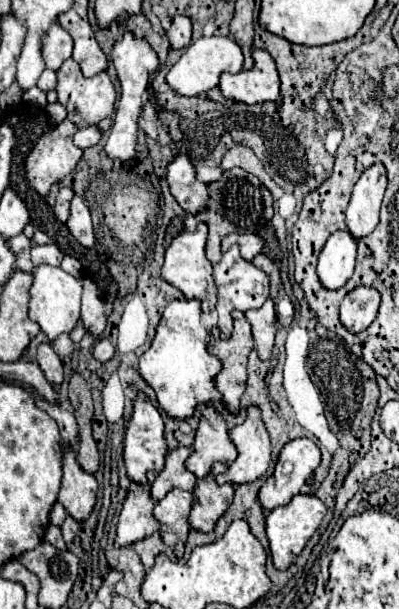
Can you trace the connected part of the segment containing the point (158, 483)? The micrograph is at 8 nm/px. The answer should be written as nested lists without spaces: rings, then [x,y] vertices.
[[[176,448],[166,456],[166,468],[156,476],[152,484],[152,500],[162,500],[172,488],[192,490],[196,486],[196,476],[186,470],[184,462],[192,454],[192,448]]]

